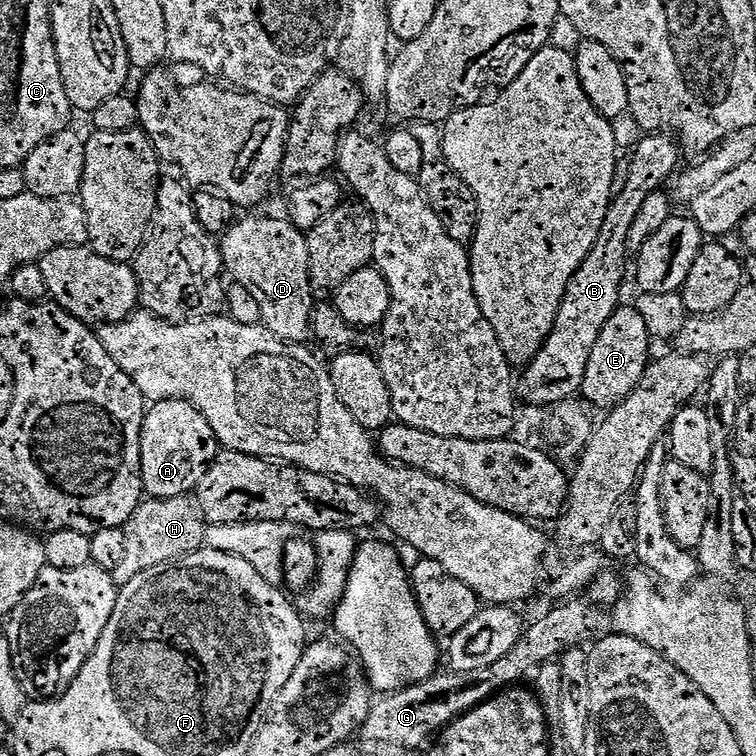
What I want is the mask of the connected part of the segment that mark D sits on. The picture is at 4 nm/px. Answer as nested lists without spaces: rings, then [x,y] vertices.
[[[282,216],[241,217],[223,233],[219,245],[225,271],[257,299],[262,309],[263,327],[287,344],[307,345],[316,308],[307,235]]]

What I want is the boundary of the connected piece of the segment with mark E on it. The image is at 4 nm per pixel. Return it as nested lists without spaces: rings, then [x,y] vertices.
[[[621,306],[614,314],[610,314],[610,322],[602,326],[602,334],[598,336],[597,345],[594,346],[590,356],[590,363],[586,368],[586,378],[583,379],[581,397],[593,408],[600,408],[602,412],[616,408],[633,393],[634,387],[642,380],[642,374],[647,370],[652,358],[650,354],[652,339],[646,330],[645,319],[638,312],[635,306]]]

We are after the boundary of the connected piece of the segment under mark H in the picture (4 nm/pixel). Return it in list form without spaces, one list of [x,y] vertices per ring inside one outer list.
[[[188,496],[165,500],[145,499],[123,527],[126,534],[126,554],[122,563],[111,572],[117,589],[124,588],[130,578],[138,578],[142,570],[150,570],[154,566],[162,566],[171,560],[200,551],[205,547],[205,527],[206,521],[200,515],[199,507]]]

